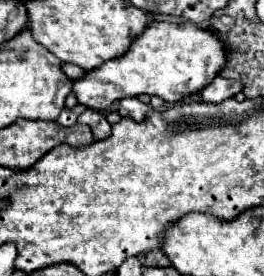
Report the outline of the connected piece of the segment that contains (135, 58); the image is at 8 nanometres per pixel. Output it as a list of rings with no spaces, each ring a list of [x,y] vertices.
[[[154,21],[132,43],[132,47],[128,49],[126,55],[110,59],[110,61],[102,63],[98,69],[88,71],[86,77],[74,81],[74,95],[78,97],[78,103],[82,103],[82,105],[86,105],[88,109],[94,109],[94,111],[104,111],[114,101],[120,101],[124,97],[138,97],[142,93],[156,95],[156,97],[164,99],[166,103],[178,103],[184,97],[188,97],[192,93],[198,93],[208,83],[212,83],[214,77],[220,73],[220,69],[224,65],[226,65],[226,45],[210,29],[200,29],[194,23],[174,25],[174,23]]]

